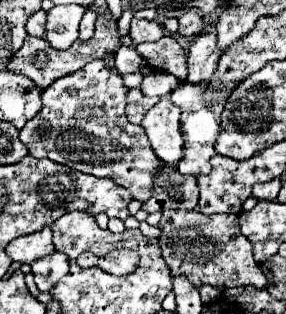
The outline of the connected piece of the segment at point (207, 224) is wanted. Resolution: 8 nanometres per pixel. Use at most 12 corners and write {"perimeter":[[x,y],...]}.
{"perimeter":[[165,210],[171,274],[219,290],[267,286],[239,214]]}

